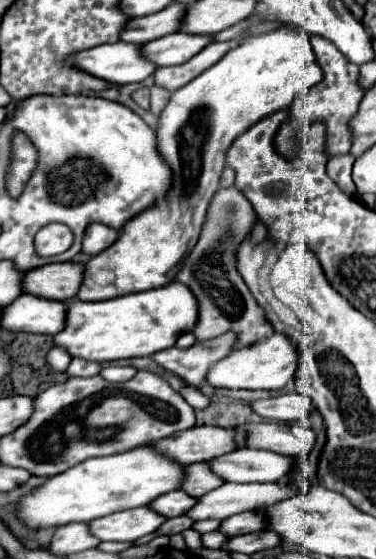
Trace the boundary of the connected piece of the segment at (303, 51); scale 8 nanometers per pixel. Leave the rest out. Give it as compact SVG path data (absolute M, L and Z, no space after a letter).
M282 25L278 29L248 35L242 39L242 43L228 51L216 65L206 69L202 75L192 79L188 85L180 87L172 93L170 103L160 115L158 125L158 149L162 157L168 161L168 165L174 169L174 187L170 189L168 197L162 199L158 205L150 207L148 211L142 211L140 217L134 217L128 221L128 225L120 231L118 241L102 251L100 255L94 255L86 263L84 283L78 293L78 299L114 299L130 293L140 293L156 287L164 287L174 281L178 271L176 269L186 253L190 253L200 237L206 209L214 197L214 193L220 189L218 179L222 169L226 167L226 149L232 145L232 141L242 135L246 129L250 129L254 123L264 119L266 115L272 115L274 111L288 109L294 101L294 97L322 81L324 73L320 65L316 63L314 49L310 45L310 35L304 29L298 29L294 25Z

